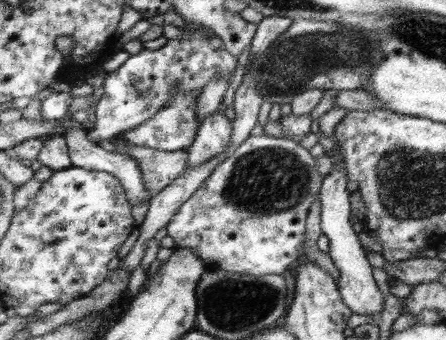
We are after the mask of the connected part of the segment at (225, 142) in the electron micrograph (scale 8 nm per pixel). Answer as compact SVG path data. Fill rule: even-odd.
M218 111L207 115L196 130L194 141L184 149L187 168L196 167L221 155L231 144L232 122Z

